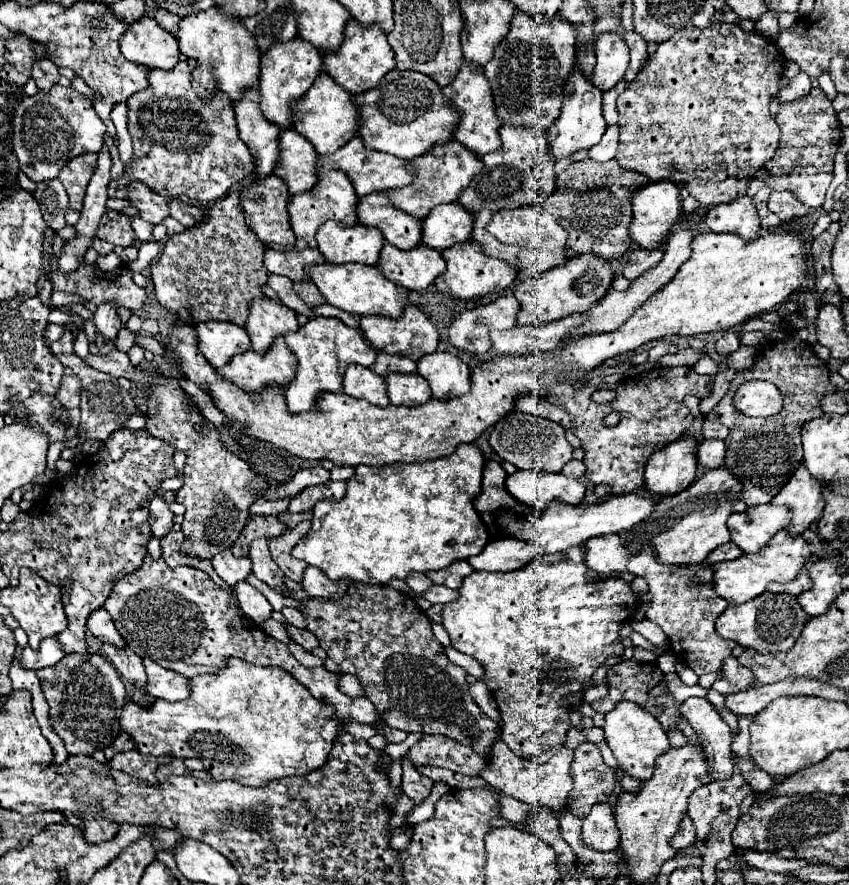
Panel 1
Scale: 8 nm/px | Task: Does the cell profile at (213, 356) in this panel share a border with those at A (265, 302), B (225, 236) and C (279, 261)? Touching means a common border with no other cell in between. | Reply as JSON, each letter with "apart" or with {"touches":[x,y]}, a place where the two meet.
{"A":{"touches":[248,337]},"B":{"touches":[221,320]},"C":"apart"}

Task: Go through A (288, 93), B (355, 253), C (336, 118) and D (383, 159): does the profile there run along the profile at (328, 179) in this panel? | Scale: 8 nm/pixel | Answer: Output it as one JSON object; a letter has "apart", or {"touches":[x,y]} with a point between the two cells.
{"A":"apart","B":{"touches":[335,222]},"C":"apart","D":{"touches":[346,175]}}

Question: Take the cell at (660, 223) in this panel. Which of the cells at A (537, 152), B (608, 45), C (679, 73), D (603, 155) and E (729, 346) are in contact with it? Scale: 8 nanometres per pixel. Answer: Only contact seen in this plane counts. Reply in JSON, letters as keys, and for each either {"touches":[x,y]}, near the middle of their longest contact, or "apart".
{"A":"apart","B":"apart","C":{"touches":[667,180]},"D":"apart","E":"apart"}

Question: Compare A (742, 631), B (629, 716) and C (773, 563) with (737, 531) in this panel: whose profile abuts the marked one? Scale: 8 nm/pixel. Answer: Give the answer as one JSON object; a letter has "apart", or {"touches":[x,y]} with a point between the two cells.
{"A":"apart","B":"apart","C":{"touches":[766,542]}}

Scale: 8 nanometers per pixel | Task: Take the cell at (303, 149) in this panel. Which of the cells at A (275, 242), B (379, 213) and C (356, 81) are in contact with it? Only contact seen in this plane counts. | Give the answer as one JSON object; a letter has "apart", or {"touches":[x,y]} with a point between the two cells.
{"A":{"touches":[284,182]},"B":"apart","C":"apart"}

